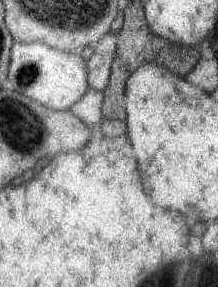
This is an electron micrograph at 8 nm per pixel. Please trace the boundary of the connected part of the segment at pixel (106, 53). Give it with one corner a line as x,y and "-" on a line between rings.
107,31
93,45
93,52
85,62
87,90
103,92
107,88
110,66
115,57
117,33

